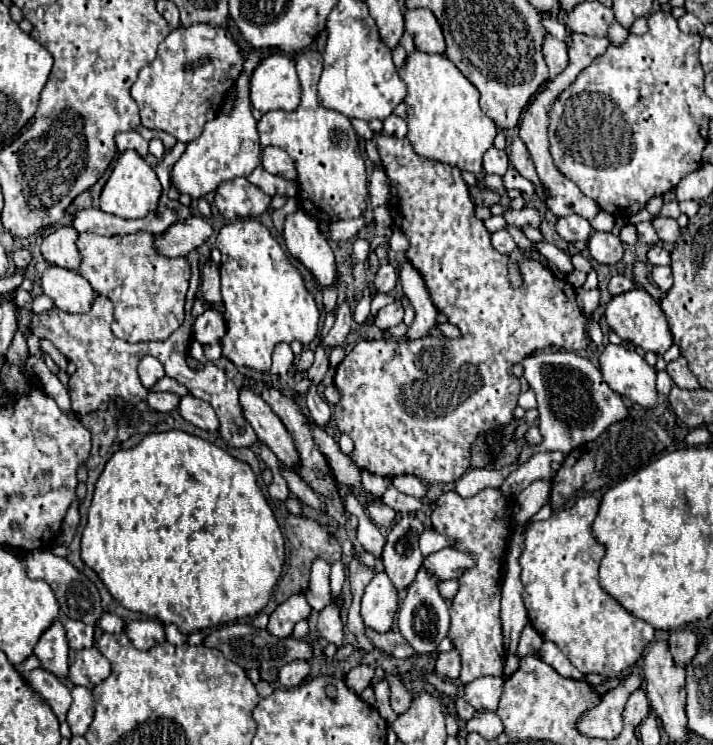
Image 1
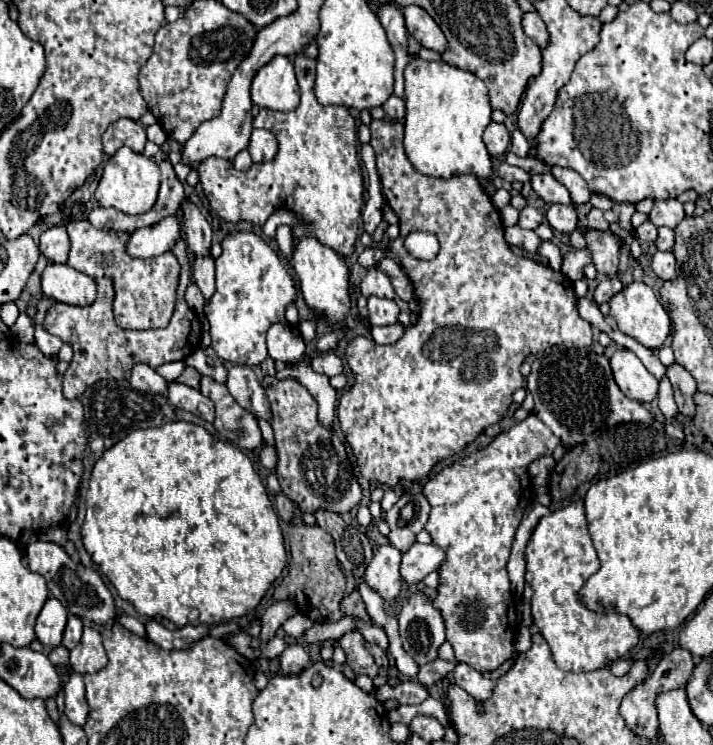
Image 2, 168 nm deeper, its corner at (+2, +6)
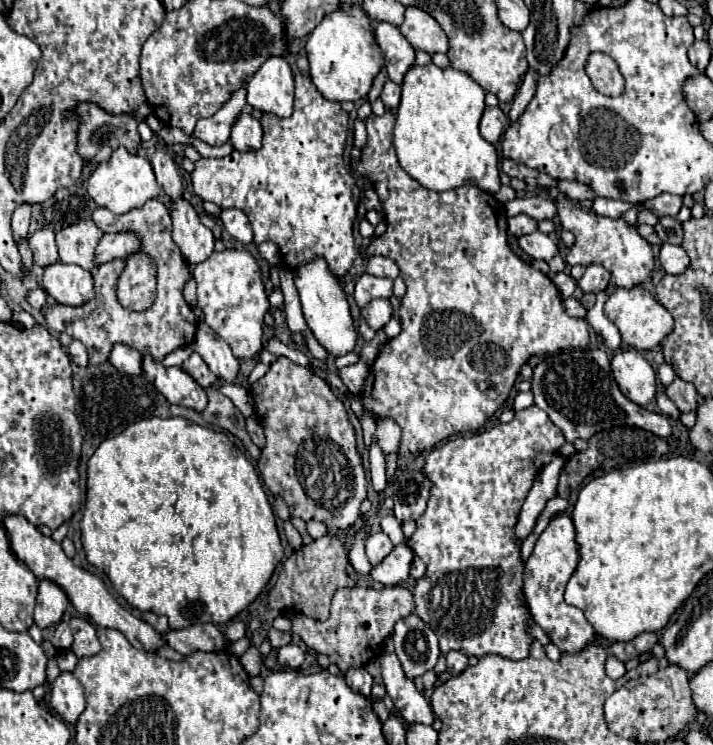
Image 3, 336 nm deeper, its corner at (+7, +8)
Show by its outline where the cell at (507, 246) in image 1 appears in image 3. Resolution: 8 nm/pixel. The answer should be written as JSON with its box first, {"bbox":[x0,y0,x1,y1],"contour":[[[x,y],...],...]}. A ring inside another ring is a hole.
{"bbox":[518,232,558,260],"contour":[[[532,232],[532,234],[526,234],[526,236],[520,236],[518,238],[518,244],[520,248],[530,254],[532,258],[536,260],[550,260],[554,254],[558,254],[558,248],[556,244],[542,232]]]}

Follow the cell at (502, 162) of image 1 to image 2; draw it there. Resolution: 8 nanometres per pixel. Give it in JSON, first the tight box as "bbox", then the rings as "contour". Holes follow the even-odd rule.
{"bbox":[483,122,511,156],"contour":[[[491,122],[487,128],[485,128],[485,134],[483,134],[483,142],[489,150],[491,156],[501,156],[505,154],[509,142],[511,142],[511,134],[509,130],[505,128],[505,124],[497,124],[497,122]]]}

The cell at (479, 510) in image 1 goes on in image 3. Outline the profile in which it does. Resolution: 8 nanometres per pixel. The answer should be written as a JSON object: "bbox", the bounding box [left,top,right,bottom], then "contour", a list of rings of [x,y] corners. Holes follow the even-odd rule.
{"bbox":[408,406,564,660],"contour":[[[530,406],[516,412],[508,424],[498,424],[482,434],[458,436],[426,456],[422,474],[432,482],[430,500],[426,512],[416,520],[416,532],[408,540],[408,546],[428,568],[426,576],[414,588],[416,614],[436,632],[442,654],[458,650],[476,658],[500,654],[510,660],[524,660],[528,656],[532,638],[526,634],[528,610],[520,602],[524,566],[514,538],[514,524],[534,476],[558,454],[564,442],[562,430],[552,424],[546,412]]]}

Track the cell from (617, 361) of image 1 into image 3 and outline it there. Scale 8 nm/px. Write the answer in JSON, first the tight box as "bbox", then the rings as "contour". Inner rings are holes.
{"bbox":[612,350,656,406],"contour":[[[620,350],[612,358],[612,374],[620,392],[640,404],[646,406],[654,400],[656,394],[656,372],[652,366],[640,356],[638,350]]]}

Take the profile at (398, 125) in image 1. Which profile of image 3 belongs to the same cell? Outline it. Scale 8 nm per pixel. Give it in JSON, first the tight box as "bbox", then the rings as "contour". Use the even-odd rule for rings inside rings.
{"bbox":[380,80,400,110],"contour":[[[386,80],[384,90],[382,90],[382,94],[380,94],[380,100],[384,102],[384,106],[386,106],[388,110],[396,110],[398,104],[400,104],[400,86],[394,84],[392,80]]]}

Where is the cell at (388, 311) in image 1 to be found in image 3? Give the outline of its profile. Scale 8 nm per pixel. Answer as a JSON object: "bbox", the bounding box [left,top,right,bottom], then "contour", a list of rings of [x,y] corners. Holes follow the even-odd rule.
{"bbox":[362,300,392,330],"contour":[[[372,300],[366,308],[362,308],[362,316],[372,330],[380,330],[392,318],[392,306],[388,300]]]}

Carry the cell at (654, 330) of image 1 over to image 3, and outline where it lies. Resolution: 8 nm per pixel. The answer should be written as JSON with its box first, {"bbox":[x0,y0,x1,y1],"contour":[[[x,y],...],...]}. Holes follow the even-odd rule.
{"bbox":[604,286,674,350],"contour":[[[642,286],[616,288],[616,292],[606,300],[604,312],[616,324],[616,328],[620,330],[622,342],[636,348],[636,350],[654,350],[654,348],[658,348],[660,342],[664,340],[664,336],[668,332],[672,332],[672,326],[674,326],[674,320],[672,320],[670,312]]]}

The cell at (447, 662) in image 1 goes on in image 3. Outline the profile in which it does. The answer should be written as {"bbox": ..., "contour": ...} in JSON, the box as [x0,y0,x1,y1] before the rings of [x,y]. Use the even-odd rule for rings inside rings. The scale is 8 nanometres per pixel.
{"bbox":[414,670,436,694],"contour":[[[428,670],[426,674],[414,678],[416,688],[418,688],[420,692],[424,692],[424,694],[428,694],[428,692],[434,688],[434,682],[436,682],[436,672],[434,672],[434,670]]]}

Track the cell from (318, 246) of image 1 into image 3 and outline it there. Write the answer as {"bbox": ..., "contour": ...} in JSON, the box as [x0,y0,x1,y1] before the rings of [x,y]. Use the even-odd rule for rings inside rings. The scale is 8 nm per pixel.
{"bbox":[294,256,356,356],"contour":[[[314,256],[314,260],[298,266],[294,284],[300,294],[306,324],[310,326],[316,340],[332,356],[342,356],[346,352],[352,352],[356,346],[356,328],[354,328],[352,316],[350,316],[350,308],[348,308],[348,300],[346,300],[342,282],[336,274],[330,272],[326,260],[322,260],[322,256]]]}

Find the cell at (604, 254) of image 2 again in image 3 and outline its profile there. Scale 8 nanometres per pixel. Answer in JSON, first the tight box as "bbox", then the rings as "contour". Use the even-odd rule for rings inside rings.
{"bbox":[578,264,610,292],"contour":[[[590,264],[578,286],[584,292],[602,292],[608,286],[608,282],[610,282],[610,272],[606,272],[606,268],[602,268],[600,264]]]}

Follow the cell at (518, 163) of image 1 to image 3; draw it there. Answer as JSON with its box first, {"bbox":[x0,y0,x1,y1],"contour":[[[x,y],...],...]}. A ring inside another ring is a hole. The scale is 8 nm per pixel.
{"bbox":[548,188,654,288],"contour":[[[548,188],[548,194],[558,206],[562,228],[570,230],[576,236],[576,242],[566,256],[568,266],[602,264],[612,274],[612,282],[622,288],[632,288],[650,278],[654,268],[654,252],[652,252],[652,246],[638,234],[636,226],[628,226],[620,218],[612,220],[612,218],[602,218],[594,212],[586,212],[568,196],[564,196],[558,188]]]}

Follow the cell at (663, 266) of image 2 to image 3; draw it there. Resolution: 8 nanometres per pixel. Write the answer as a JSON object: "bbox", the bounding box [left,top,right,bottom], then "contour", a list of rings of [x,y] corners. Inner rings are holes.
{"bbox":[658,244,690,274],"contour":[[[662,244],[660,246],[660,254],[658,254],[658,262],[664,268],[666,274],[682,274],[690,262],[688,254],[684,252],[682,246],[674,246],[674,244]]]}

